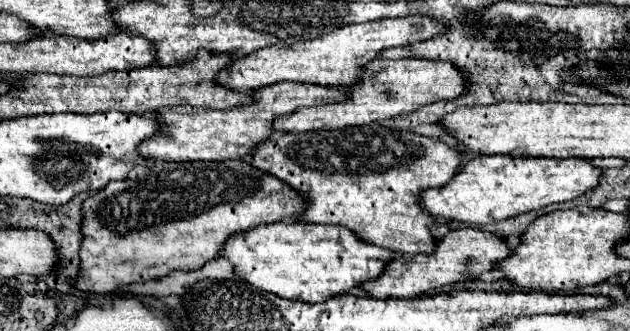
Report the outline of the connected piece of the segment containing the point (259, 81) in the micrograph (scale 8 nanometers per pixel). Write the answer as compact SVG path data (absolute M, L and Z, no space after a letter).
M394 17L394 19L378 19L366 23L354 23L346 27L338 27L332 33L326 33L318 39L294 43L294 45L270 45L252 51L250 55L232 61L224 69L218 71L218 85L234 89L234 91L252 91L256 87L266 87L278 81L298 81L298 83L320 83L324 87L338 87L338 85L352 85L358 75L360 67L374 59L374 55L386 47L402 47L412 45L422 39L430 39L442 31L442 25L422 17Z

